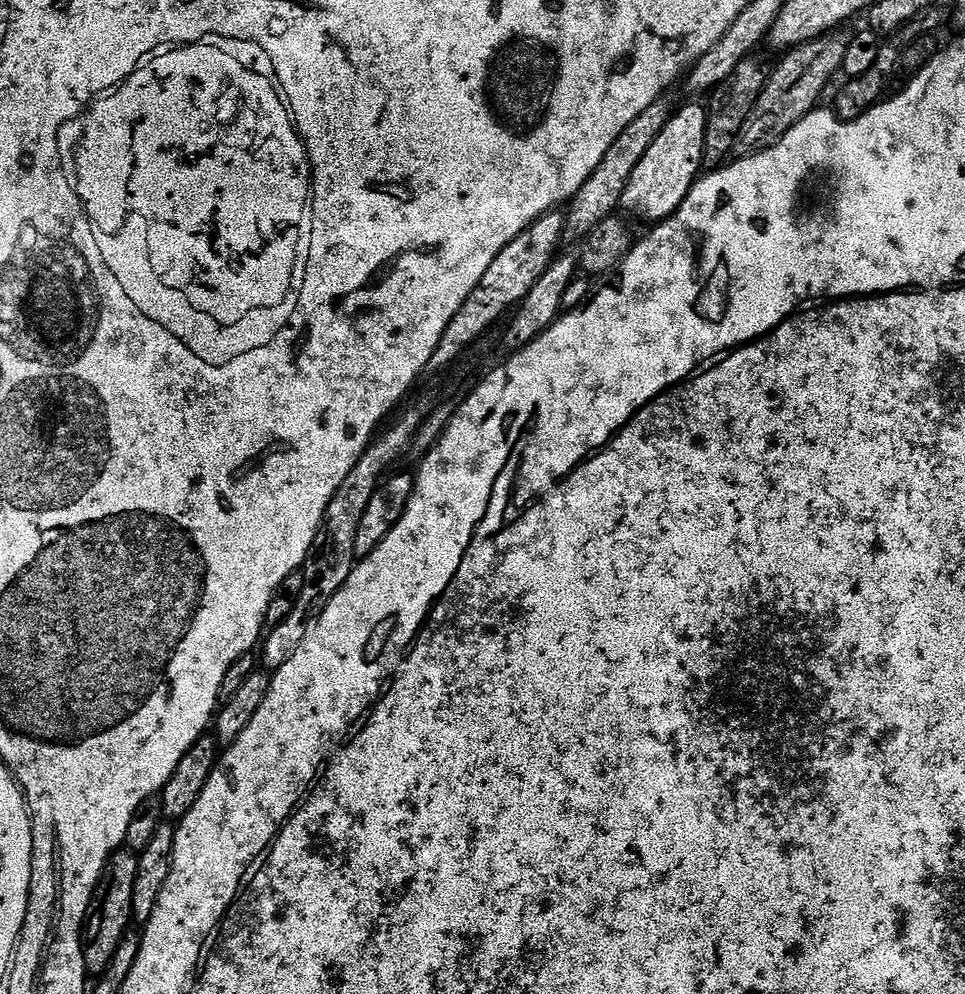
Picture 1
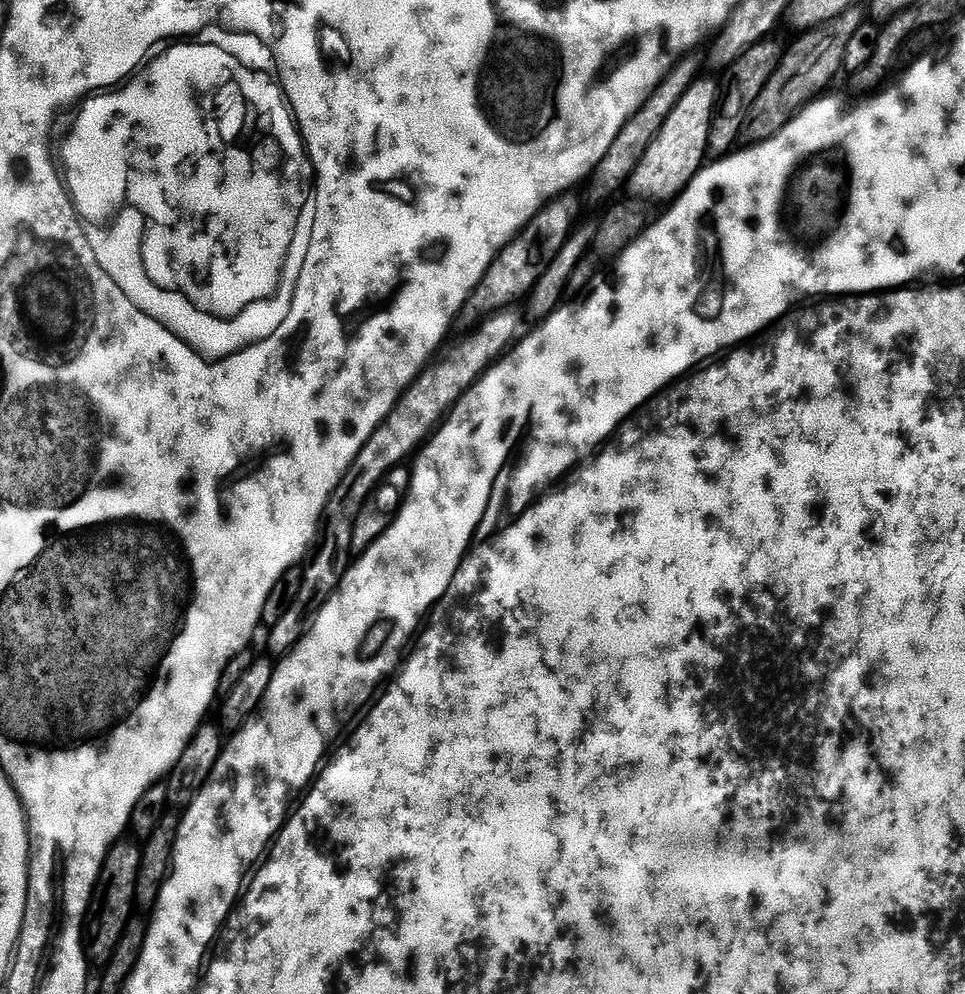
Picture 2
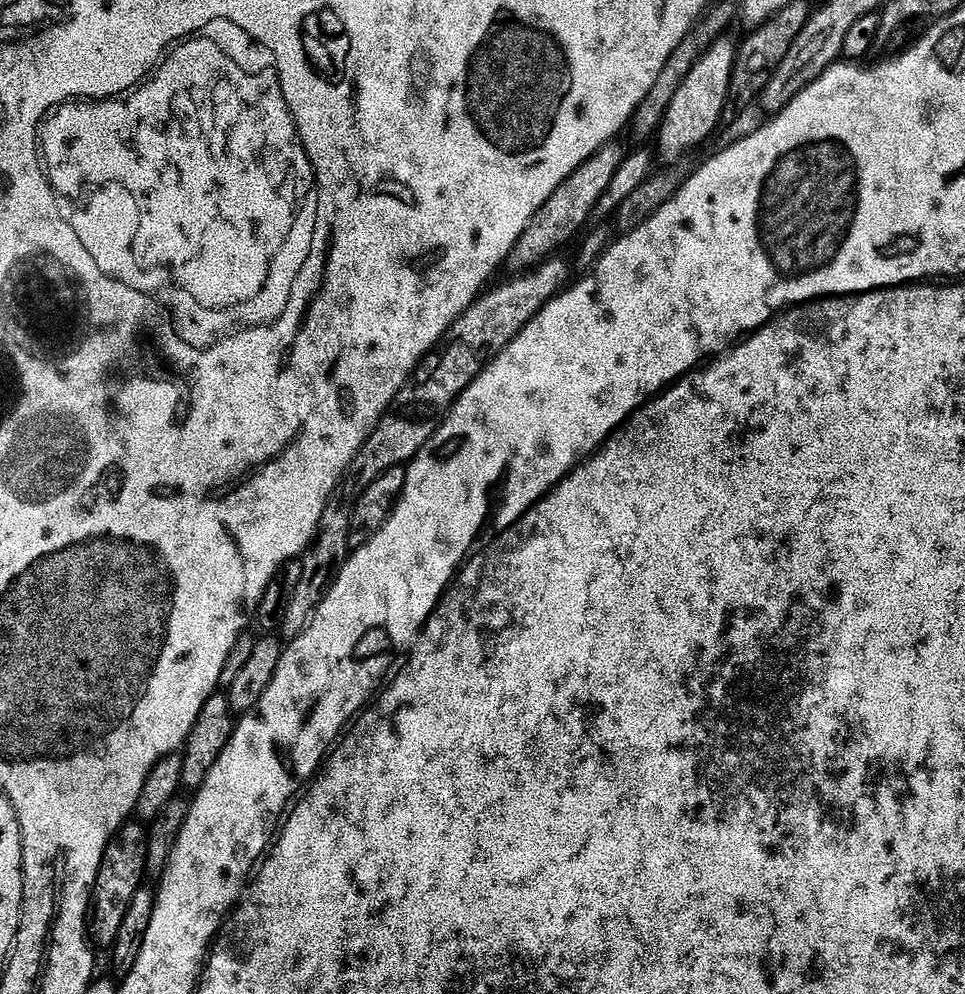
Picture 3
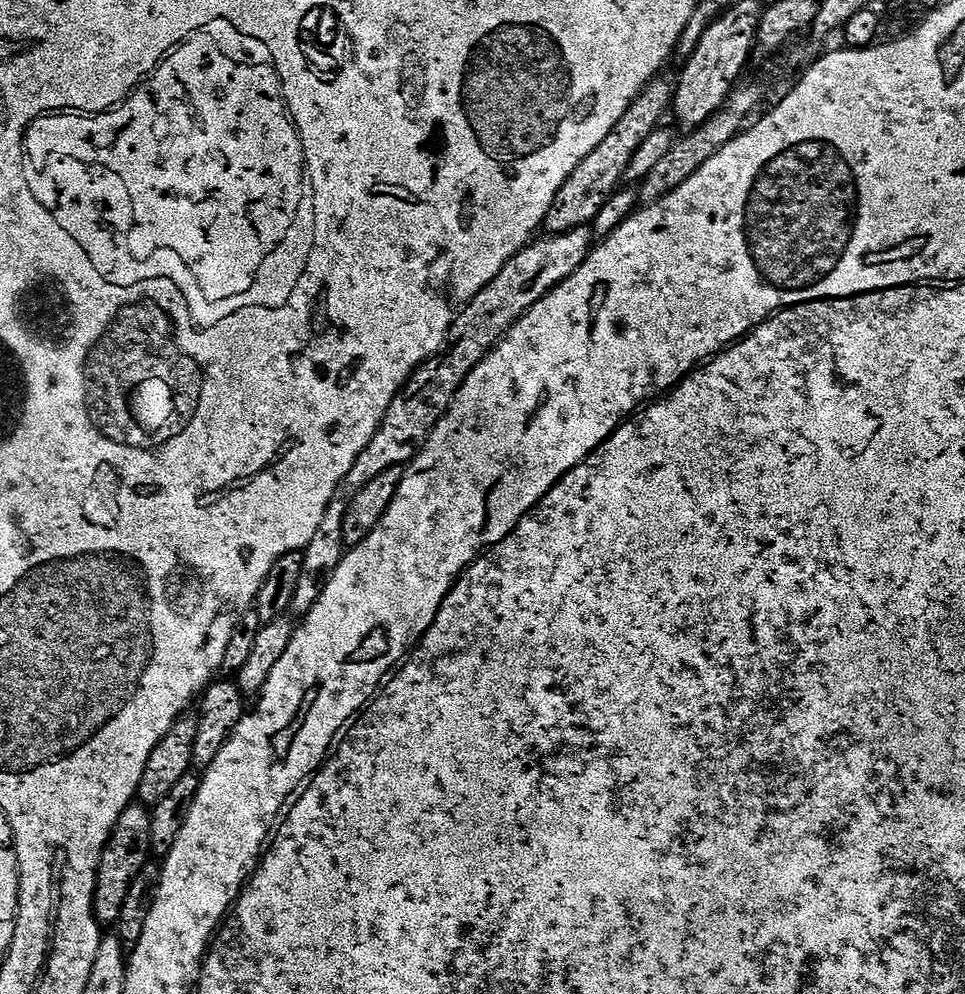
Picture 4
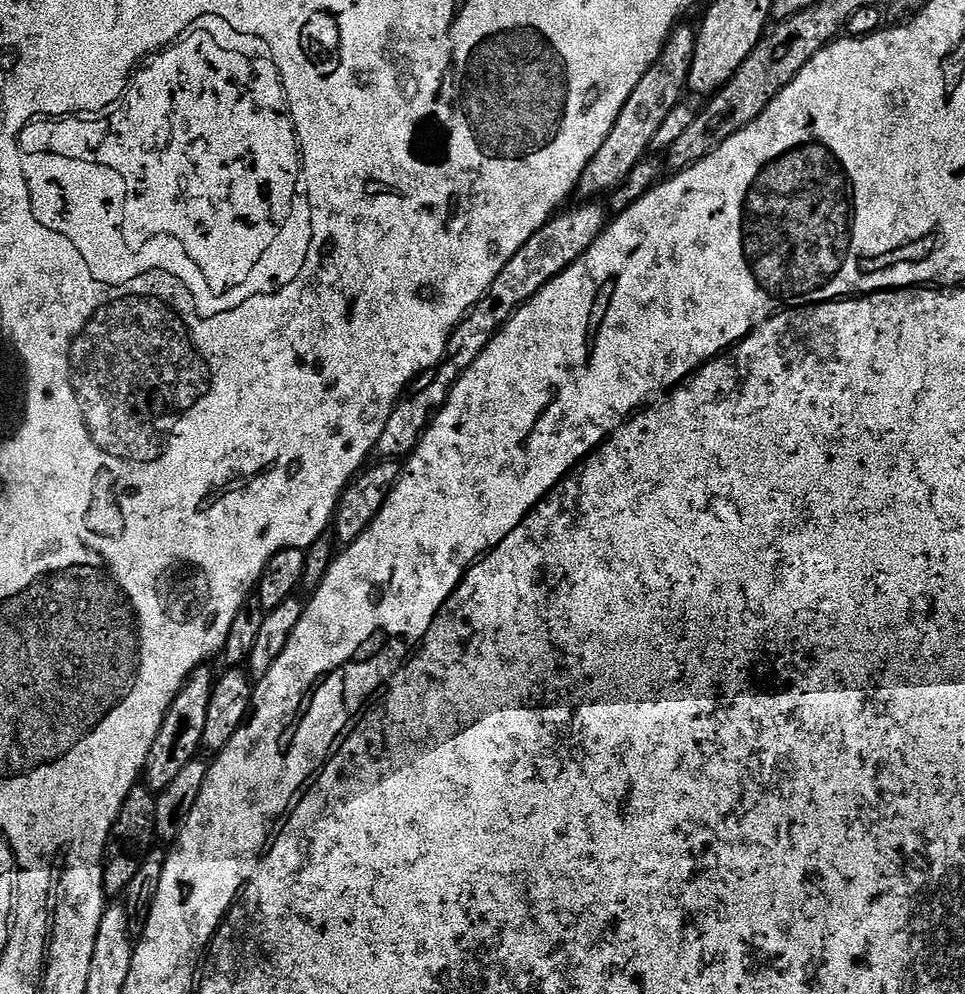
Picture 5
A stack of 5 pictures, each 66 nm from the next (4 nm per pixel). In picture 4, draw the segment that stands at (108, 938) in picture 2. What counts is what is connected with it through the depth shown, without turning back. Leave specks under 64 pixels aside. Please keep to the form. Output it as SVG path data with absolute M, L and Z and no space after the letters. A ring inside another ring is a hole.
M133 802L122 810L118 822L108 835L106 846L100 855L100 865L96 871L96 889L92 912L101 926L115 925L122 914L122 905L130 895L130 886L134 886L134 878L153 859L152 843L150 842L151 811L139 802Z

